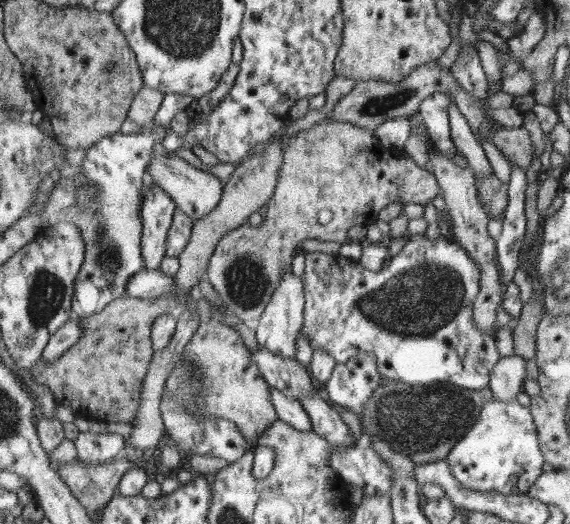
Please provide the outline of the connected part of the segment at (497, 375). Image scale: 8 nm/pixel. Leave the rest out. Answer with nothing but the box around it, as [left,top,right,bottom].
[488,357,526,401]

